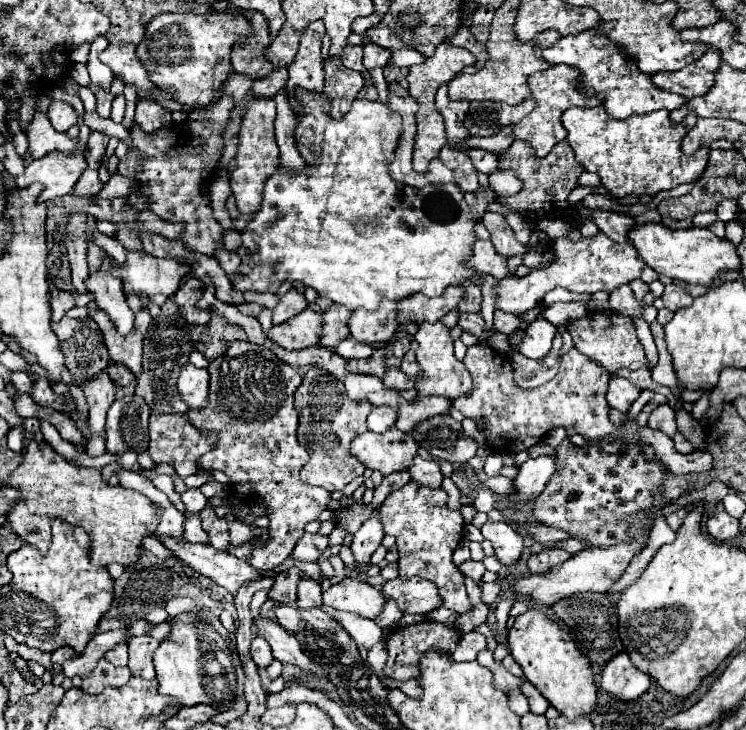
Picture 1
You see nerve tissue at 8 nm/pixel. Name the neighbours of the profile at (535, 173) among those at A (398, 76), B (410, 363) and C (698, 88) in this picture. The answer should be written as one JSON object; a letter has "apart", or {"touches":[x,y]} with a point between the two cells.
{"A":"apart","B":"apart","C":"apart"}

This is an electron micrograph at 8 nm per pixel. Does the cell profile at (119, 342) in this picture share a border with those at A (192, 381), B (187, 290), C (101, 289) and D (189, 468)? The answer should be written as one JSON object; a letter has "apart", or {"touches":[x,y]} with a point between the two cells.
{"A":"apart","B":"apart","C":{"touches":[112,321]},"D":{"touches":[141,357]}}

